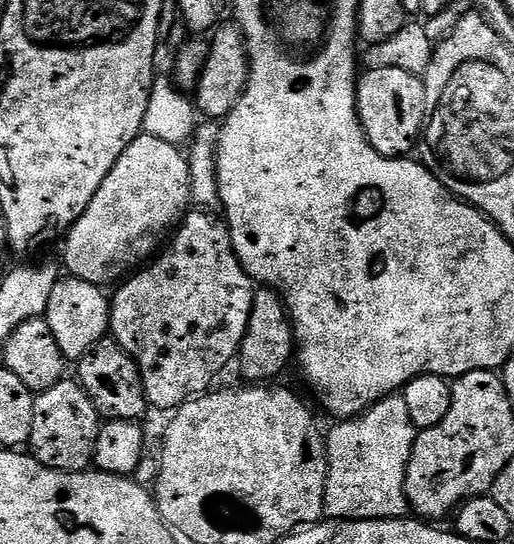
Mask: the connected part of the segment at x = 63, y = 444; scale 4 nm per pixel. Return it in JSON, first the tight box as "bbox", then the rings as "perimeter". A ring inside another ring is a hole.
{"bbox":[28,380,102,470],"perimeter":[[[65,380],[36,394],[34,428],[28,446],[32,457],[55,470],[86,470],[96,457],[102,414],[79,381]]]}

